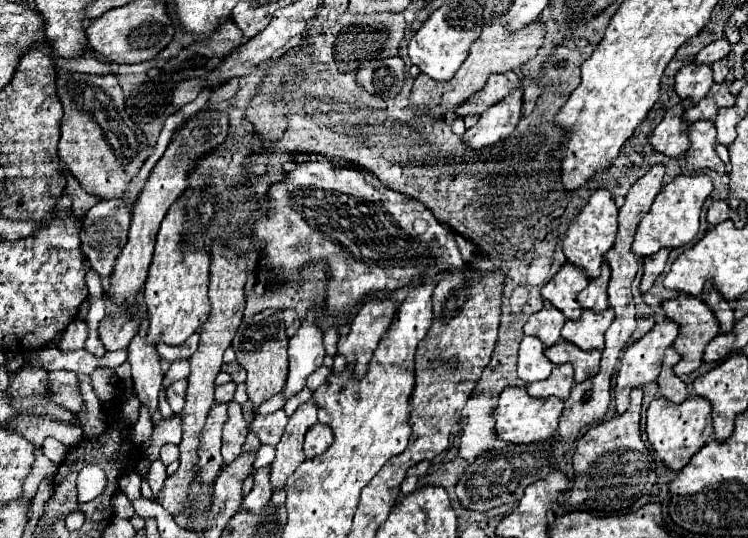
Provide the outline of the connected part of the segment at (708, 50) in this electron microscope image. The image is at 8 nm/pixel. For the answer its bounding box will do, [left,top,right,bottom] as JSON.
[694,37,732,65]

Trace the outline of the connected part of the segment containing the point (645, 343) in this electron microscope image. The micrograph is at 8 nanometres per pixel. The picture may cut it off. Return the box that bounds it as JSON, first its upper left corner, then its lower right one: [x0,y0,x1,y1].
[614,321,678,413]

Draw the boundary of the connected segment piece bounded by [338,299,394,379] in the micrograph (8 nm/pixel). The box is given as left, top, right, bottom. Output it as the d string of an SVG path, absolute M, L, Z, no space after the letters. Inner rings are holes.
M370 299L366 301L356 317L350 323L350 333L346 337L340 337L338 341L338 353L346 359L346 363L354 363L354 377L362 379L368 371L368 363L390 327L394 315L394 303L392 301L378 301Z

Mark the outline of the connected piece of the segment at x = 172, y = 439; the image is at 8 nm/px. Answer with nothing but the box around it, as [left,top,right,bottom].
[146,413,182,461]

